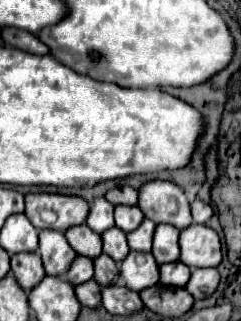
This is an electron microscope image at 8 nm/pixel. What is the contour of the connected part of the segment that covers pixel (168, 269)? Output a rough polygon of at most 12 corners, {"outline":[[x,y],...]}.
{"outline":[[181,261],[159,265],[161,285],[185,285],[189,267]]}

